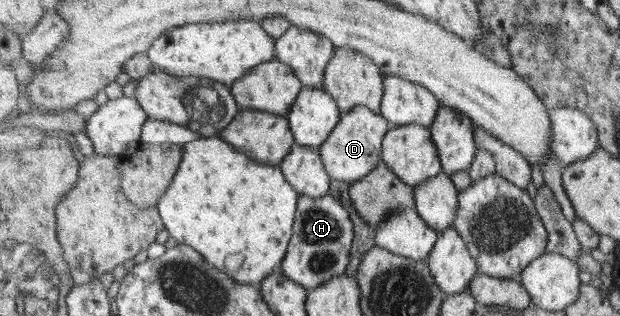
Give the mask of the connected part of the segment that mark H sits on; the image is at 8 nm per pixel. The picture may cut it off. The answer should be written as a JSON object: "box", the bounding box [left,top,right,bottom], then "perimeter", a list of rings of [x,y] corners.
{"box":[280,195,354,290],"perimeter":[[[335,195],[322,198],[302,196],[295,220],[295,231],[280,271],[307,290],[315,290],[336,276],[345,273],[350,263],[354,225],[346,207]]]}

